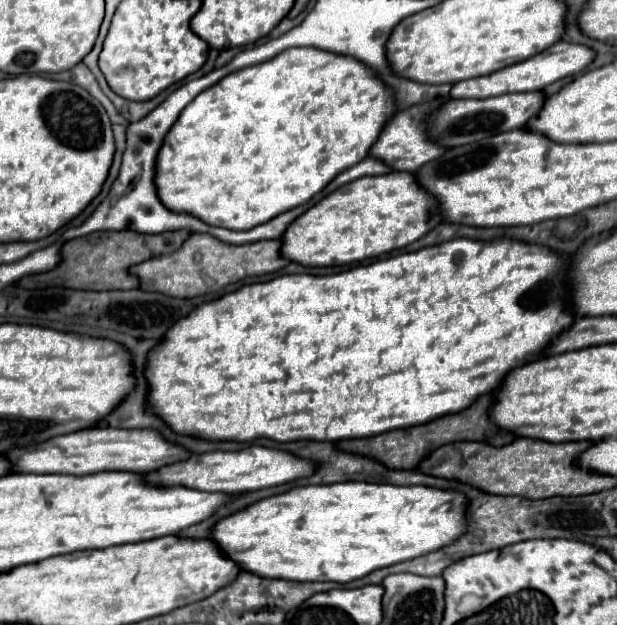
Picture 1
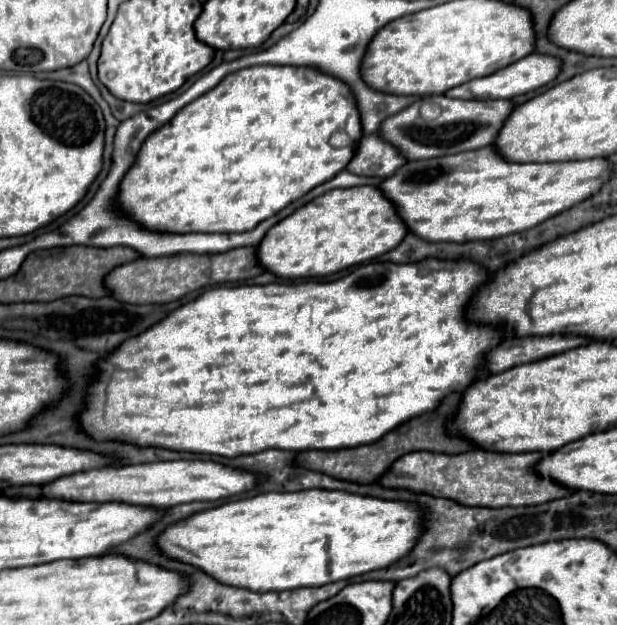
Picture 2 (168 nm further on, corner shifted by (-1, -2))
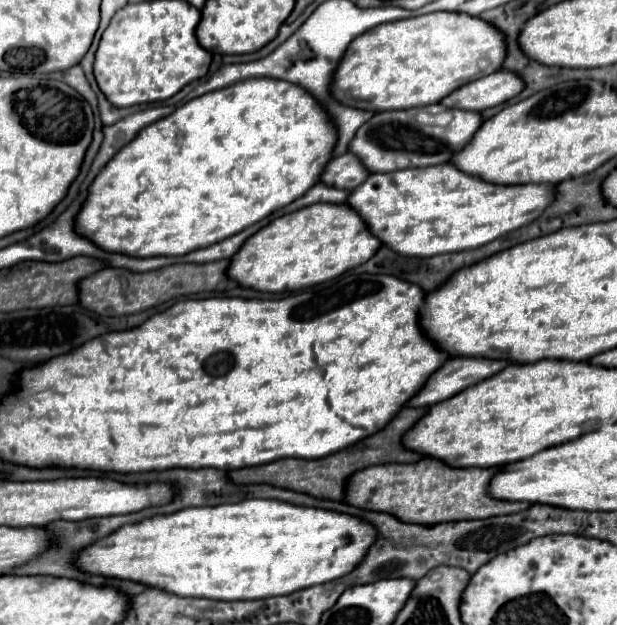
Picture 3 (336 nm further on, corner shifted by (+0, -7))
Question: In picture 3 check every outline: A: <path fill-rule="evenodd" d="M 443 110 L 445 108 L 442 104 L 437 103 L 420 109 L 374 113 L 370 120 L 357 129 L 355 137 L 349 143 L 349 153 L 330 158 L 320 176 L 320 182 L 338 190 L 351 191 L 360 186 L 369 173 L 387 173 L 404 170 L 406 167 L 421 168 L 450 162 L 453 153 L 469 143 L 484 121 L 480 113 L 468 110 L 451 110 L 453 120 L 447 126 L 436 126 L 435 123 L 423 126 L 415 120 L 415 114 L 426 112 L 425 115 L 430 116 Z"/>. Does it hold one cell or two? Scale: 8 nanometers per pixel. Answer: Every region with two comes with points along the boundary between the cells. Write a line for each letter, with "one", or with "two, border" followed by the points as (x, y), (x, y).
A: two, border (349, 153), (352, 153), (369, 172)

